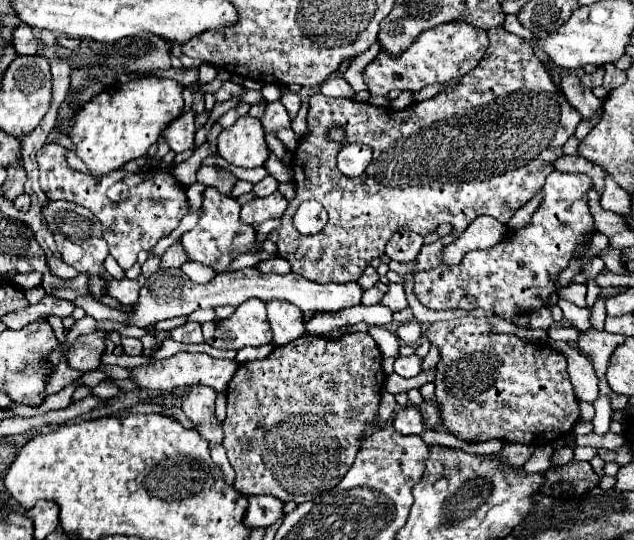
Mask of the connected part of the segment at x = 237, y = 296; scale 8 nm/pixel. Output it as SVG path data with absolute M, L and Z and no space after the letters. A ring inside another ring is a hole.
M247 267L241 271L233 271L233 273L219 273L211 283L197 285L181 269L167 269L167 271L159 269L147 279L143 289L139 291L139 299L137 299L137 305L133 309L135 317L133 317L131 325L145 327L145 325L153 325L161 319L191 315L197 309L207 309L207 307L217 307L217 305L237 307L237 303L243 303L245 299L251 299L251 297L257 297L263 301L271 301L271 299L289 301L295 307L299 307L301 311L309 311L309 309L339 311L345 307L359 305L361 297L363 297L363 289L359 283L319 285L319 283L313 283L301 275L295 275L295 273L267 275L267 273L257 271L255 267Z

